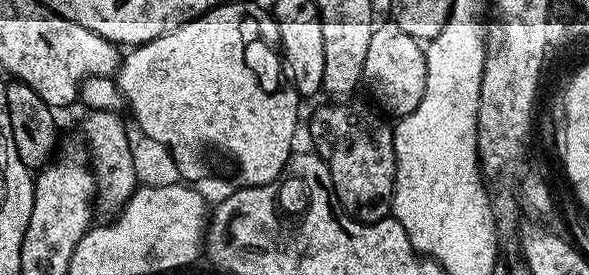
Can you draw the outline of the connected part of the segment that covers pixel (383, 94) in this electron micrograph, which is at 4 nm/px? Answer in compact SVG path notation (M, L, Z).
M377 26L370 39L363 67L363 80L379 103L394 117L410 114L421 103L426 89L425 48L415 37L395 26Z

